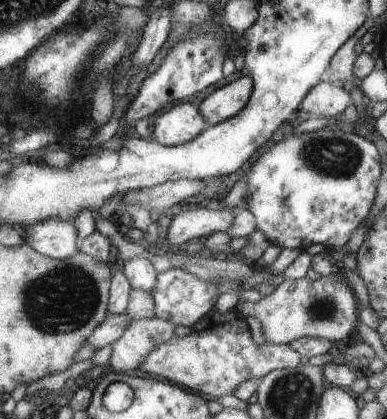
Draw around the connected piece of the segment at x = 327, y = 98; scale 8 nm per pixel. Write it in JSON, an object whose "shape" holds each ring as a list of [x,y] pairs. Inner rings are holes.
{"shape":[[[325,79],[307,94],[300,110],[311,116],[331,118],[343,114],[351,104],[355,102],[350,91],[341,84]]]}

